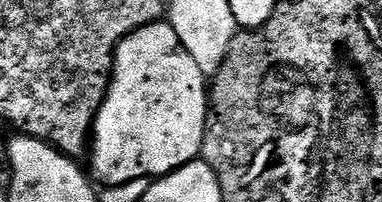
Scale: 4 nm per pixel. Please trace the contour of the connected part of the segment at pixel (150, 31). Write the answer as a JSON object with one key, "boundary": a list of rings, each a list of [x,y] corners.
{"boundary":[[[156,22],[141,26],[137,31],[130,32],[115,51],[115,69],[111,72],[111,85],[107,88],[107,96],[103,99],[103,105],[99,107],[99,112],[95,116],[95,127],[93,129],[93,143],[89,148],[91,156],[91,168],[89,172],[96,181],[100,180],[100,185],[110,186],[113,184],[124,184],[134,180],[145,180],[148,178],[158,178],[167,176],[171,172],[177,171],[181,166],[191,163],[203,151],[203,135],[207,132],[207,117],[209,115],[209,80],[203,75],[201,66],[193,62],[189,50],[181,46],[181,38],[177,38],[177,30],[169,22]]]}

